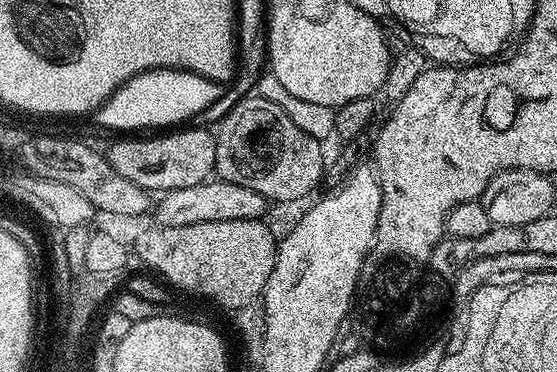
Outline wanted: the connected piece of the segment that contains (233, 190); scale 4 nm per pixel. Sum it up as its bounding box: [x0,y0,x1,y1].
[154,179,270,227]

